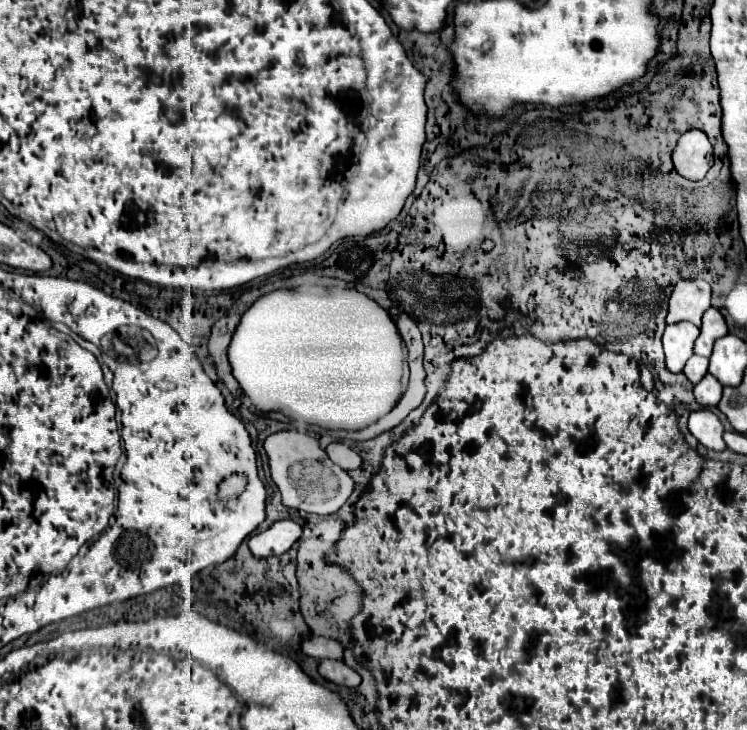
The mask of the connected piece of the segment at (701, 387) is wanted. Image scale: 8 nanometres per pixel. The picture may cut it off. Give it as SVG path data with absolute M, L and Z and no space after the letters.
M706 374L694 386L694 398L702 408L716 408L722 398L722 384L712 374Z

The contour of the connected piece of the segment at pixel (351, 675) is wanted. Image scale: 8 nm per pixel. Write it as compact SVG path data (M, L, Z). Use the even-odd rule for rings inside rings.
M322 660L322 664L318 666L318 672L324 680L334 682L338 686L346 686L346 688L356 688L360 684L360 676L346 666L344 662L330 662L330 660Z

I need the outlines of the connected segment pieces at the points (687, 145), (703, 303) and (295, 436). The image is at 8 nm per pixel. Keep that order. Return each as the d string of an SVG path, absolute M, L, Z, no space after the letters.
M698 128L688 130L680 136L672 160L680 176L688 180L702 180L714 164L712 144L708 136Z
M680 280L674 286L670 296L668 324L676 322L692 322L696 326L702 324L702 314L710 308L710 286L704 280Z
M296 430L276 432L266 438L264 450L268 454L272 480L278 486L282 494L282 502L288 508L326 516L340 510L342 504L354 492L354 480L348 476L348 472L344 472L328 458L328 454L320 448L314 436L308 436Z

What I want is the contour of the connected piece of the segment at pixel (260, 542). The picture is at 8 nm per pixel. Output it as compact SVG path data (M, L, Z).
M290 518L276 520L270 528L264 532L258 532L250 538L248 546L254 556L266 558L266 556L280 556L286 550L290 550L302 536L302 526Z

